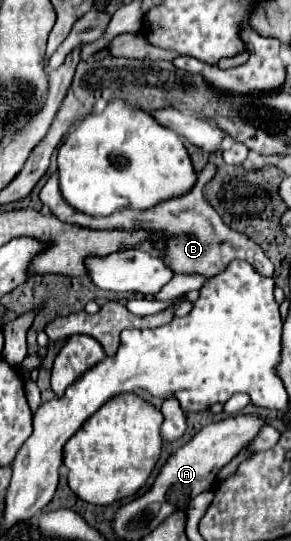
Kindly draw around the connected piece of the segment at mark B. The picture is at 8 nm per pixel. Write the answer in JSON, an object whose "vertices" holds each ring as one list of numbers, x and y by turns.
{"vertices":[[209,164,201,172,197,172,197,184,189,192,163,200,161,204,147,208,147,210,125,208,107,218,87,216,87,214,71,208,65,202,65,198,61,196,57,174,51,174,51,178,43,186,39,198,45,206,49,206,53,210,53,214,57,218,61,218,63,222,69,222,69,224,79,224,83,228,95,228,95,230,147,230,151,234,165,234,165,254,169,258,169,268,175,274,201,274,205,278,211,278,211,276,223,272,231,260,239,258,239,260,247,260,259,274,273,276,273,264,265,256,265,252,253,240,249,240,245,234,239,234,239,232,231,230,229,226,225,226,221,216,205,200,203,186,213,178,213,174,215,174,215,166]]}

